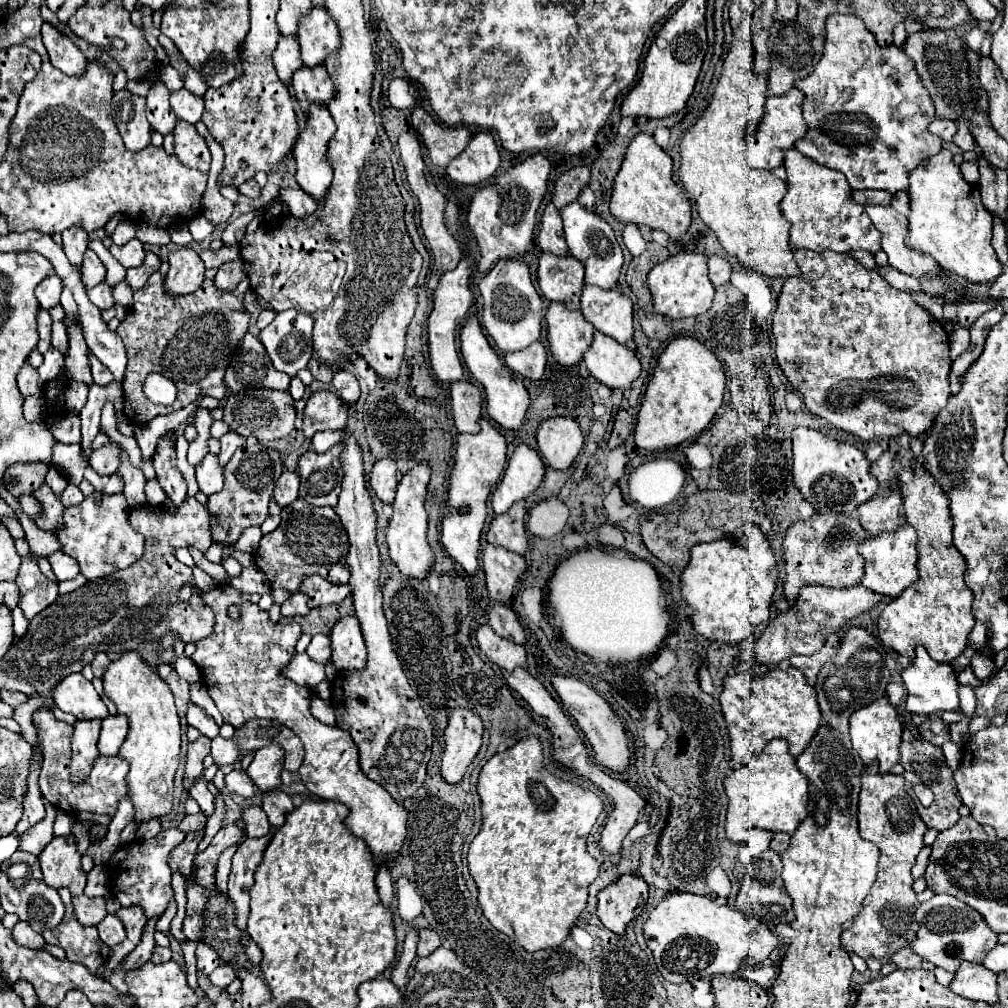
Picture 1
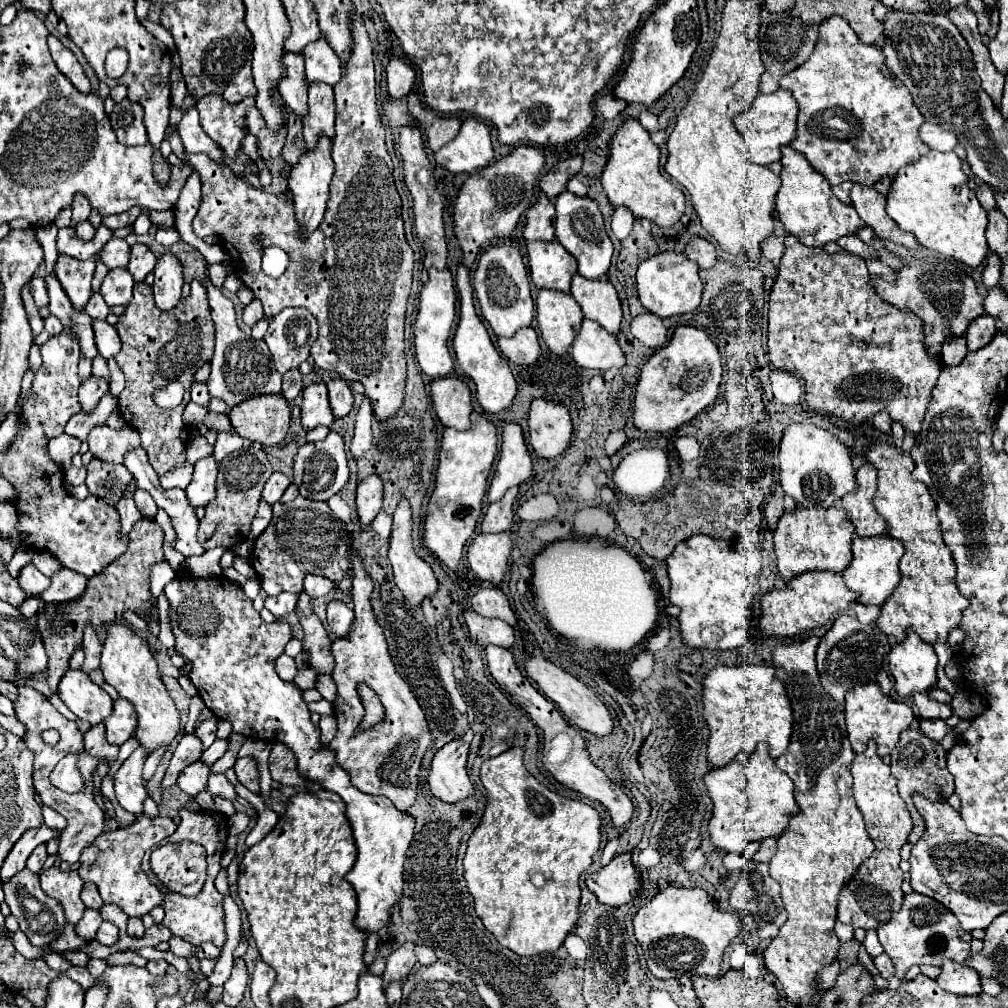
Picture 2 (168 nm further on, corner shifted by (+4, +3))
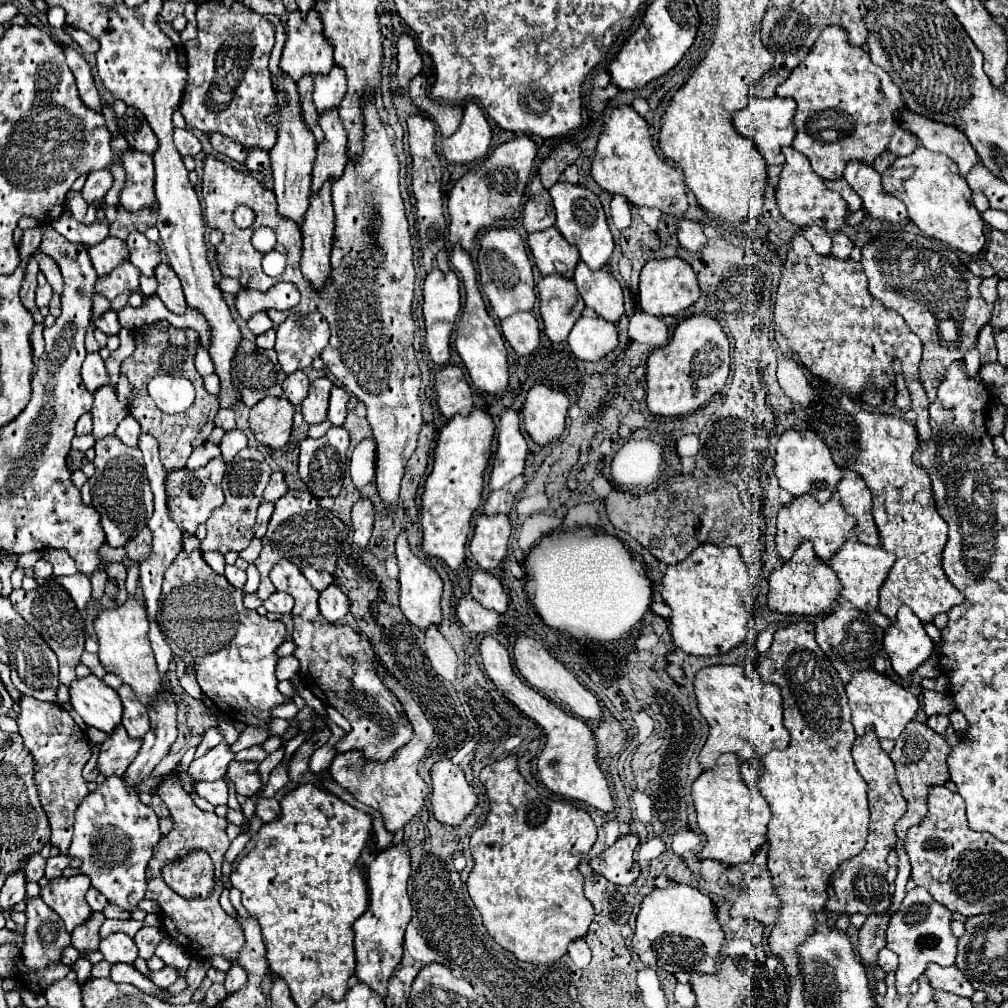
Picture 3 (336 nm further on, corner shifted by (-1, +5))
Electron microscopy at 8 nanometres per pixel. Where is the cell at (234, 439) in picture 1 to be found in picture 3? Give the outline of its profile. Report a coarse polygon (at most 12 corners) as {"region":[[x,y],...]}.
{"region":[[235,428],[225,432],[219,446],[231,462],[247,446],[247,436]]}

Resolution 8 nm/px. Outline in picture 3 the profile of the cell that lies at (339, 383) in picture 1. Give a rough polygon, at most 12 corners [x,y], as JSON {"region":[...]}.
{"region":[[331,390],[327,420],[343,426],[349,394]]}

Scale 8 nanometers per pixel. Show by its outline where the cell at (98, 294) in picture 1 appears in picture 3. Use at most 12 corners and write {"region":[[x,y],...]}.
{"region":[[117,312],[105,314],[95,322],[101,332],[113,336],[121,330]]}

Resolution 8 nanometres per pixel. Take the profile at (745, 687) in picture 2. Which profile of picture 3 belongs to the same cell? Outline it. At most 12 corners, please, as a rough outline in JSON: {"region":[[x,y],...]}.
{"region":[[707,666],[693,680],[719,754],[785,750],[781,692],[755,668]]}

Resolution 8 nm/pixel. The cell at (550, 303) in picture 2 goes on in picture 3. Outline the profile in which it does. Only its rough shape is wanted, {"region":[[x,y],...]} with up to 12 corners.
{"region":[[539,280],[545,334],[563,342],[585,308],[575,282]]}

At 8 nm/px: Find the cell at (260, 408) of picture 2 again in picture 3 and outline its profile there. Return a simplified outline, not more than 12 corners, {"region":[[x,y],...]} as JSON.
{"region":[[263,398],[249,412],[255,438],[269,448],[289,442],[295,408]]}

